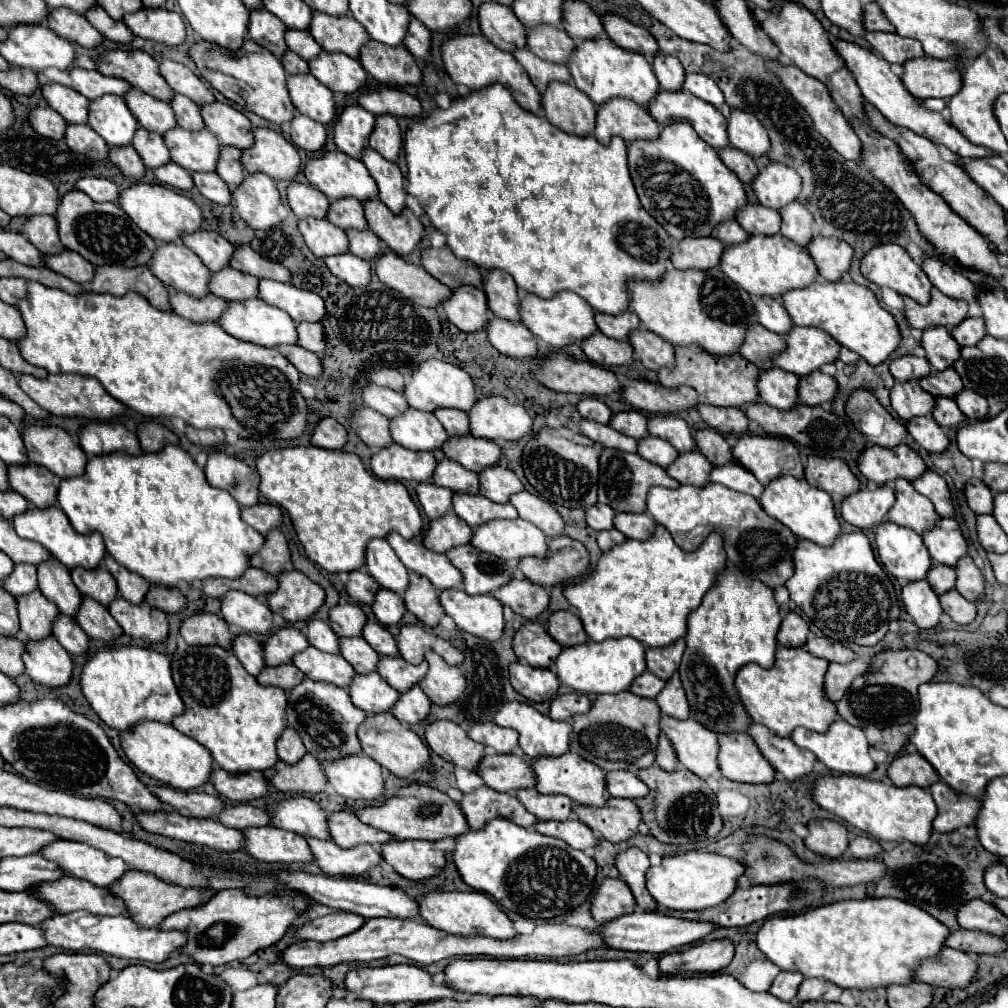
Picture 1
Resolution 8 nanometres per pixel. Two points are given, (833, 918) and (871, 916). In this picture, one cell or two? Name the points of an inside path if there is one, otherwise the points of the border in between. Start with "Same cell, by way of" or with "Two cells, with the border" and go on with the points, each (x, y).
Same cell, by way of (848, 904)

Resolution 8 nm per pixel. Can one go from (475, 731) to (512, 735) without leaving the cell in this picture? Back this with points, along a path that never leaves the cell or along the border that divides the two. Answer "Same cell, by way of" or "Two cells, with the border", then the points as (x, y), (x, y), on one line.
Same cell, by way of (488, 734), (504, 747)

